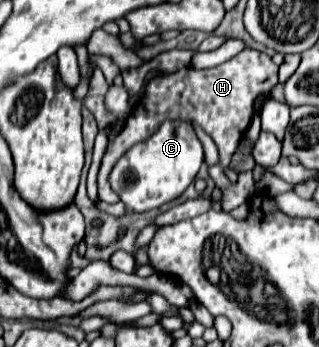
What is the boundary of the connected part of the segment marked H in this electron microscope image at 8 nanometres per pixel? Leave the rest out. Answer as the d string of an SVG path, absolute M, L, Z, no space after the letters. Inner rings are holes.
M241 51L231 61L225 61L223 65L211 67L211 69L193 69L183 67L177 73L167 73L163 77L155 77L145 91L145 97L141 103L131 111L125 129L107 143L107 151L101 159L101 167L97 173L97 185L99 185L99 199L117 203L119 197L109 187L109 171L113 169L113 163L135 143L143 141L151 133L157 131L159 123L165 119L183 119L183 121L195 121L203 127L203 131L215 141L219 149L221 163L217 167L209 167L209 175L219 185L219 189L225 189L229 185L229 179L223 175L223 169L231 163L233 153L237 151L237 145L241 137L245 135L251 117L253 117L253 101L263 89L273 89L277 85L277 65L273 65L271 57L261 51Z

